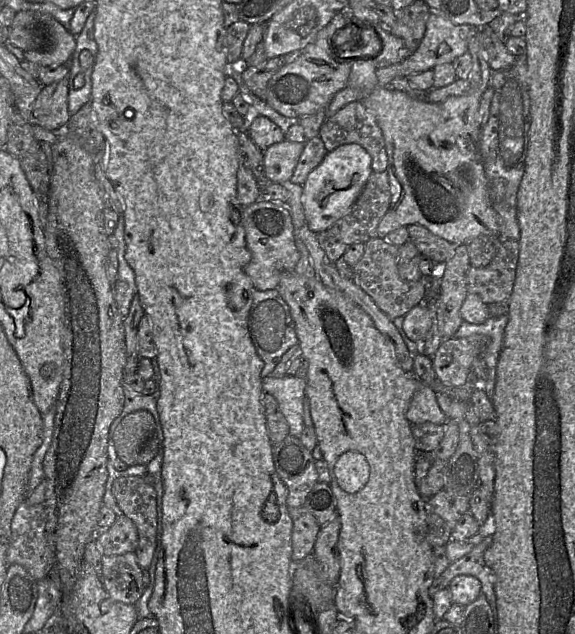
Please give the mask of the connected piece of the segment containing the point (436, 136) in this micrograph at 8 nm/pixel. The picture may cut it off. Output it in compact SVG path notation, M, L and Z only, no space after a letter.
M471 29L467 46L471 55L469 93L444 102L431 103L381 87L370 61L352 63L347 86L364 94L362 102L377 120L388 157L386 172L391 202L377 227L378 238L412 224L421 225L454 245L467 244L478 236L499 234L499 217L490 199L480 150L481 128L476 119L481 96L492 74L483 57L479 29Z

